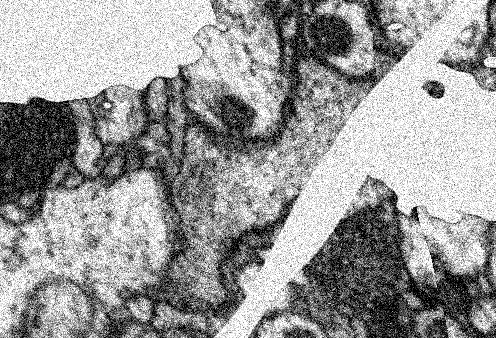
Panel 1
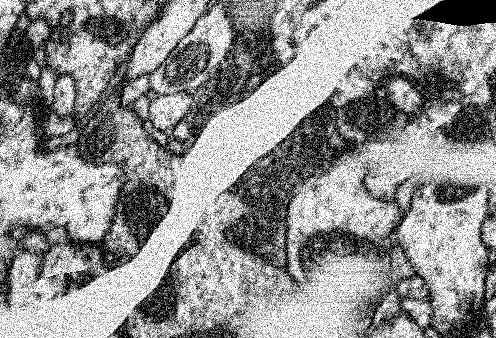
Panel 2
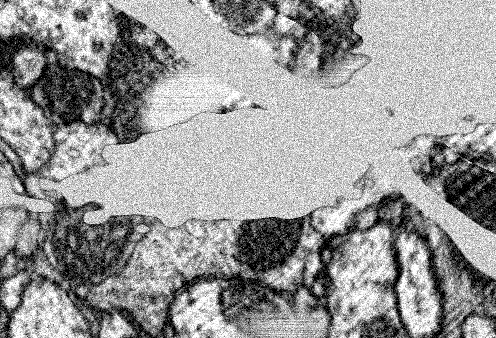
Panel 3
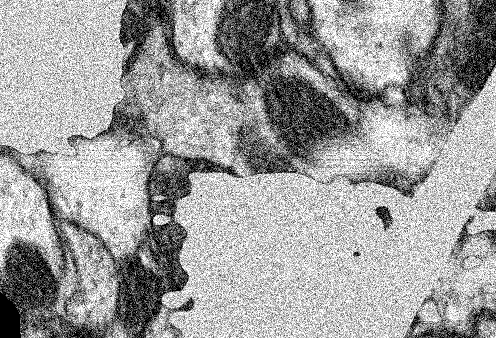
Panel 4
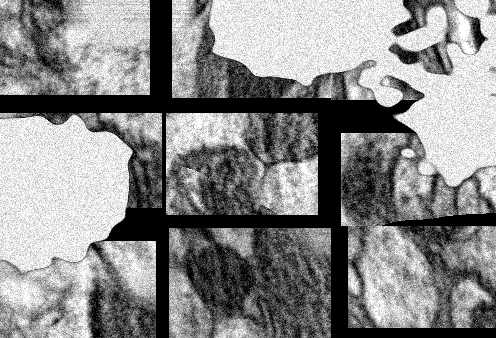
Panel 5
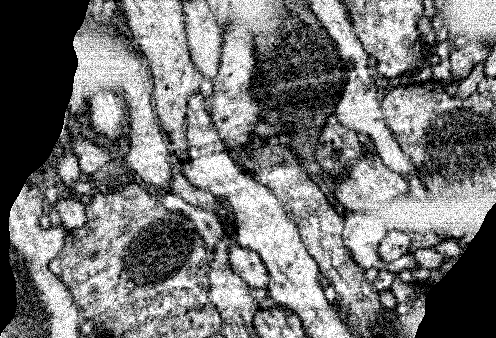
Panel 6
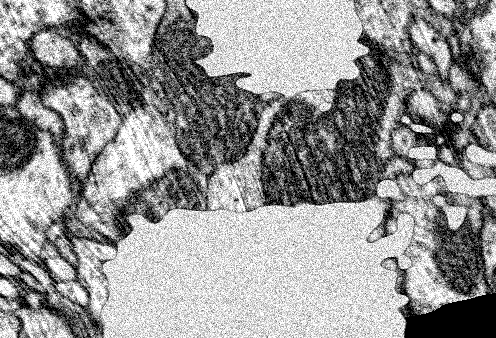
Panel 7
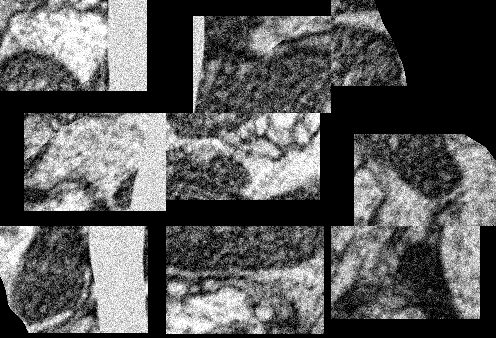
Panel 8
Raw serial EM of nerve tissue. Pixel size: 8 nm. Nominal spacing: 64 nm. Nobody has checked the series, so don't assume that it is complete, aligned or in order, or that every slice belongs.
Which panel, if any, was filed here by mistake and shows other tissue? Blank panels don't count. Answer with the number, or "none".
6

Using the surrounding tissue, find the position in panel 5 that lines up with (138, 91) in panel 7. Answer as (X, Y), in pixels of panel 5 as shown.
(238, 296)

